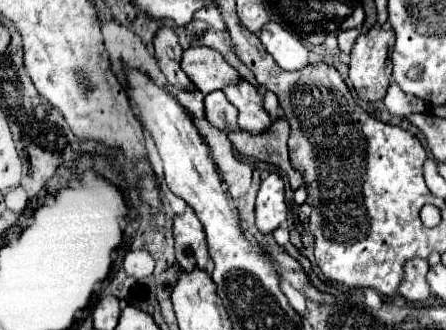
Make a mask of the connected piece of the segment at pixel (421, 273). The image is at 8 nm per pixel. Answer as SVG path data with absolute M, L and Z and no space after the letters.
M412 258L404 264L404 278L398 292L406 298L408 304L424 304L430 298L430 286L426 282L428 260Z

